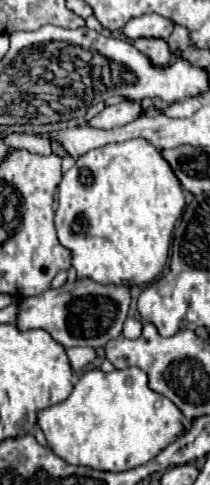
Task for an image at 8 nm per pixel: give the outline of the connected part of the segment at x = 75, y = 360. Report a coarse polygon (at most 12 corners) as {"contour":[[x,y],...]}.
{"contour":[[70,347],[66,353],[74,371],[96,359],[92,347]]}

